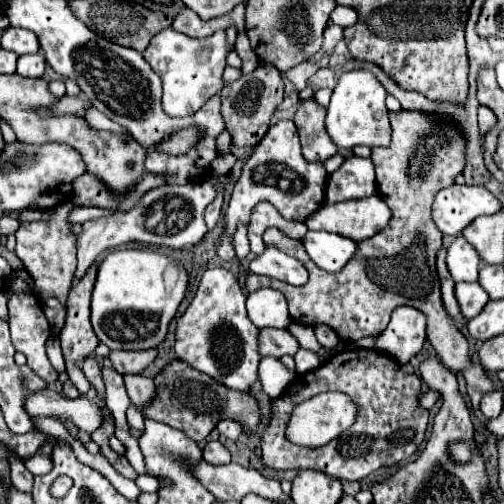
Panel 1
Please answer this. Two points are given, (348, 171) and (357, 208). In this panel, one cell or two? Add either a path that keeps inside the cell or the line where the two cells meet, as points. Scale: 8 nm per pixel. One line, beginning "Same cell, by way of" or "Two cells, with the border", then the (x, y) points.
Two cells, with the border (325, 204), (341, 203), (342, 201), (349, 201), (352, 199), (363, 199), (366, 197), (373, 197), (377, 194)

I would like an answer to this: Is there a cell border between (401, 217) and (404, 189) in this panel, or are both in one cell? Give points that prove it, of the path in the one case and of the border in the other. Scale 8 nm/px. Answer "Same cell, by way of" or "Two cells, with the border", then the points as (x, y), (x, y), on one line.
Same cell, by way of (410, 202)

